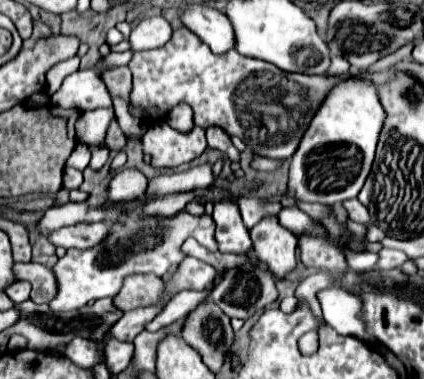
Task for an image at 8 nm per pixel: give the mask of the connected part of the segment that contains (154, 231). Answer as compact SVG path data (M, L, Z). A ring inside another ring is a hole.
M181 212L179 216L159 218L159 220L127 218L123 224L111 226L111 234L97 248L91 250L69 248L67 254L57 260L57 264L53 266L53 274L57 280L57 294L49 302L49 308L53 312L67 312L85 306L89 300L97 300L105 296L113 298L121 288L121 280L131 274L149 274L149 272L157 276L169 274L185 258L179 246L189 236L193 236L207 250L211 252L217 250L215 222L207 214L191 216L189 212ZM153 242L161 242L161 244L153 246Z

